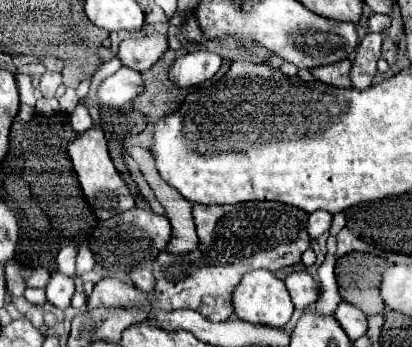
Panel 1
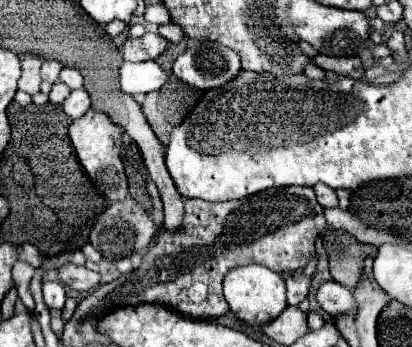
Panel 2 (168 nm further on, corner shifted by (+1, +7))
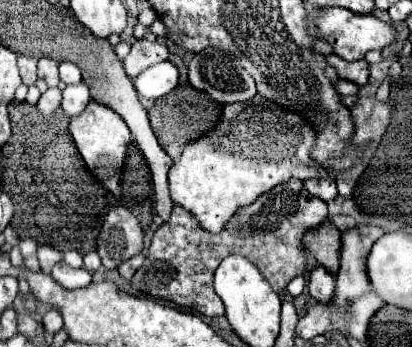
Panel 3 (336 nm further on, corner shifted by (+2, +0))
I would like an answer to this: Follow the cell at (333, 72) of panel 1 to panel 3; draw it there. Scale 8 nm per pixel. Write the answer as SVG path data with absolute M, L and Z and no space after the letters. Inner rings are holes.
M331 53L331 55L327 55L327 63L337 69L341 79L353 81L357 85L367 85L367 81L369 81L369 63L365 59L345 61L345 59L339 59L335 53Z

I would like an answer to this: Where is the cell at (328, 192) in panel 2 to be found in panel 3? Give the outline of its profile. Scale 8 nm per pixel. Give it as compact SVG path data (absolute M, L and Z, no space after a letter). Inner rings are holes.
M321 175L319 179L305 179L303 185L305 185L305 189L307 189L311 195L315 195L315 197L319 197L319 199L323 199L323 201L331 201L331 199L337 197L335 179L331 179L329 175Z

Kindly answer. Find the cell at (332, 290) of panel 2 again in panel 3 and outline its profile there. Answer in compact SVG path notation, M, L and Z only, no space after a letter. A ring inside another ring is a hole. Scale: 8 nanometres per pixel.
M317 265L309 275L309 295L321 303L331 301L335 295L335 277L321 265Z

